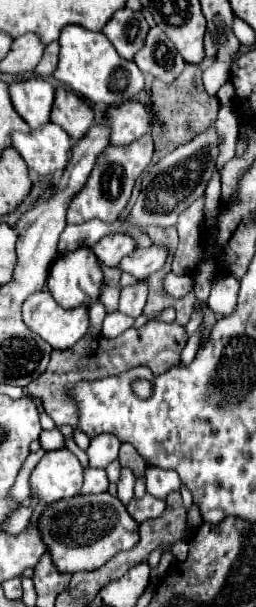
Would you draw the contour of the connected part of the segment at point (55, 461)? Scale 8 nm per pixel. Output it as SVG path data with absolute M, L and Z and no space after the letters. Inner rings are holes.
M69 449L49 451L31 473L31 489L43 503L55 503L81 493L83 467Z

